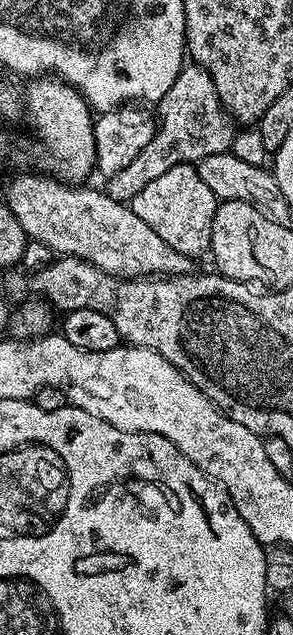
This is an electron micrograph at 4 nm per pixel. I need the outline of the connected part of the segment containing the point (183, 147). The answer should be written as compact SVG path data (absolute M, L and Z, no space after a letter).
M194 61L188 62L177 73L177 81L173 81L173 85L169 85L169 93L159 99L157 110L157 126L149 145L145 145L145 149L141 149L141 153L137 153L137 157L121 169L121 173L113 173L113 177L106 180L105 190L113 201L130 204L131 199L137 197L145 185L149 185L149 181L161 177L161 173L169 173L173 165L195 165L200 159L231 150L236 124L221 105L217 89L213 89L211 75Z

